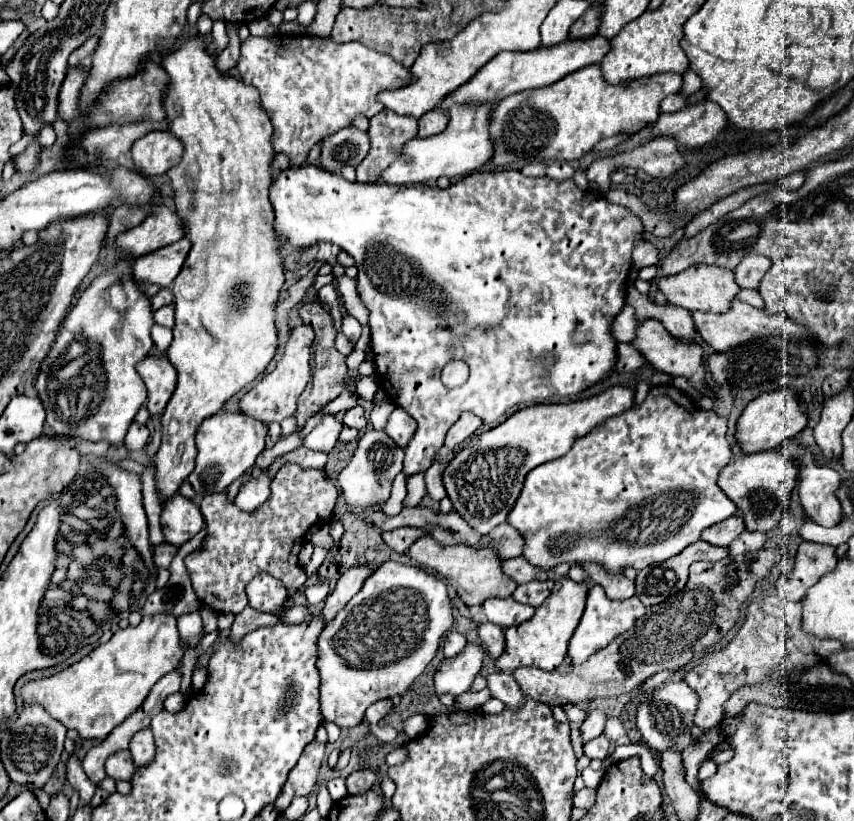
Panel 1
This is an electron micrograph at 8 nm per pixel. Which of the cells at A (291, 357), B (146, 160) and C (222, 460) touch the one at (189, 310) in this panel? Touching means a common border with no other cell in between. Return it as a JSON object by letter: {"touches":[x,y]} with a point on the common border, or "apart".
{"A":{"touches":[255,381]},"B":{"touches":[181,151]},"C":{"touches":[195,440]}}

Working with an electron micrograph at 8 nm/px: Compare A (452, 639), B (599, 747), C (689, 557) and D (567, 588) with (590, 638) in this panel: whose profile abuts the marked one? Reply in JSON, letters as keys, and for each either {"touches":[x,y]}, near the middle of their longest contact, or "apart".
{"A":"apart","B":"apart","C":{"touches":[640,600]},"D":{"touches":[579,621]}}

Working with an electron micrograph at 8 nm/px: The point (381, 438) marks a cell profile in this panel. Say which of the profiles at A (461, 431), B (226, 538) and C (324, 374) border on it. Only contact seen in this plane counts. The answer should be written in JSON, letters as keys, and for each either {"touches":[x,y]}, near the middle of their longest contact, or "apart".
{"A":"apart","B":{"touches":[337,487]},"C":"apart"}

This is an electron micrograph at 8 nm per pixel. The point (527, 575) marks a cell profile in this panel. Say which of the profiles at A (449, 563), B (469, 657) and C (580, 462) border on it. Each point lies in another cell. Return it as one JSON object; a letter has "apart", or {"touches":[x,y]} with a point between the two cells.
{"A":{"touches":[508,575]},"B":"apart","C":{"touches":[533,563]}}

